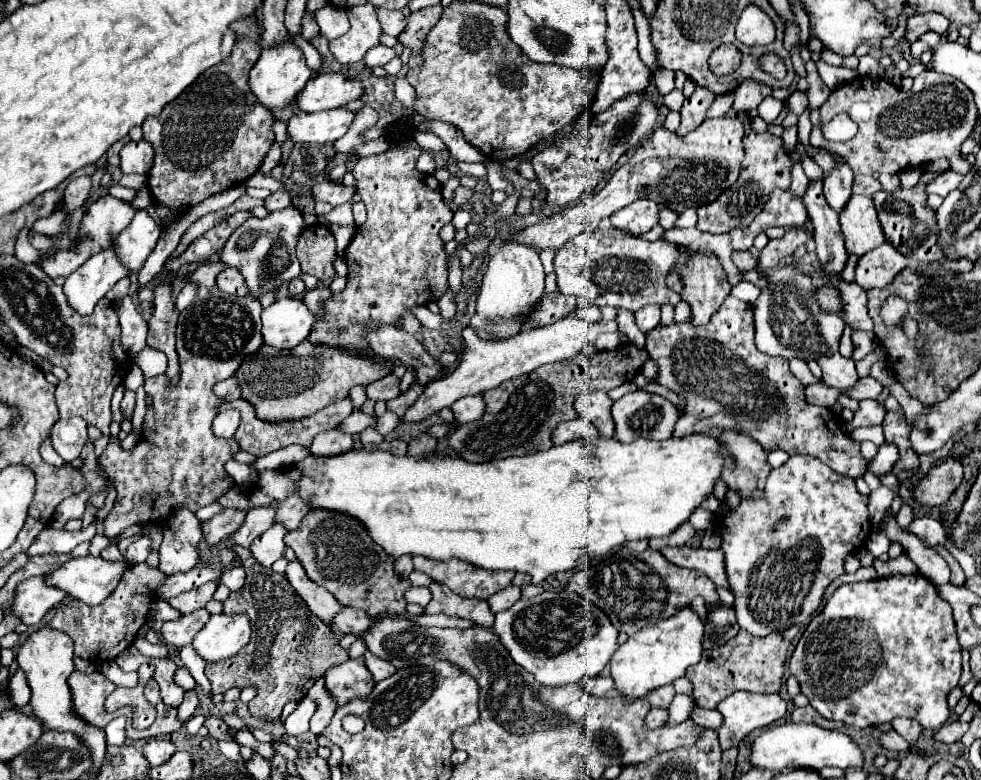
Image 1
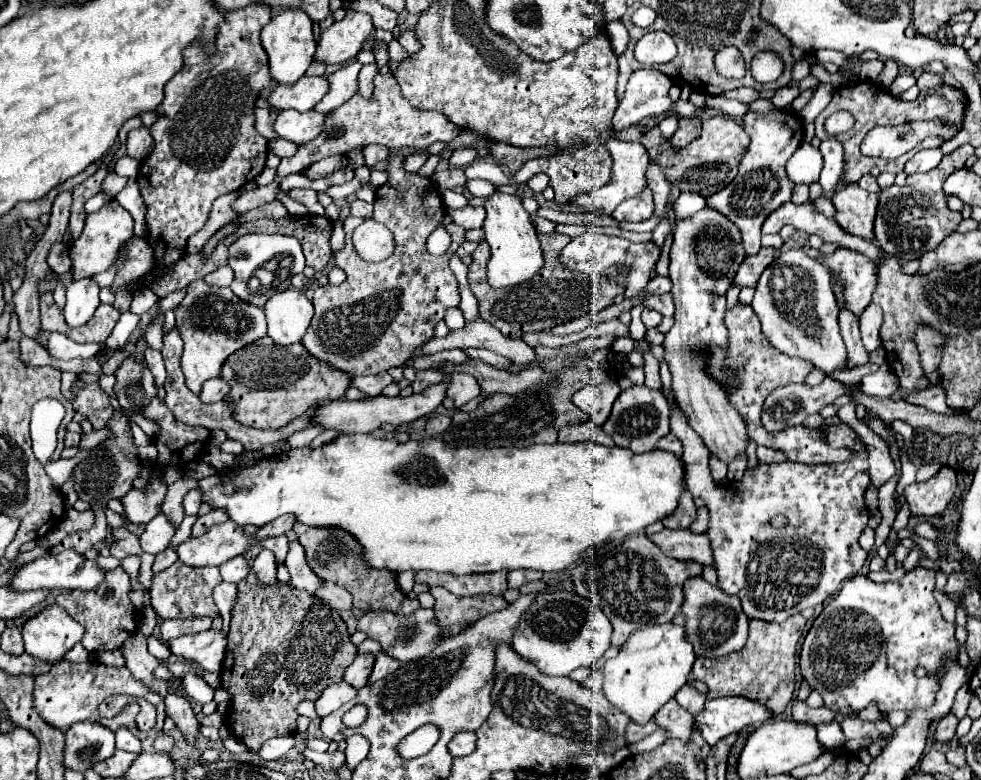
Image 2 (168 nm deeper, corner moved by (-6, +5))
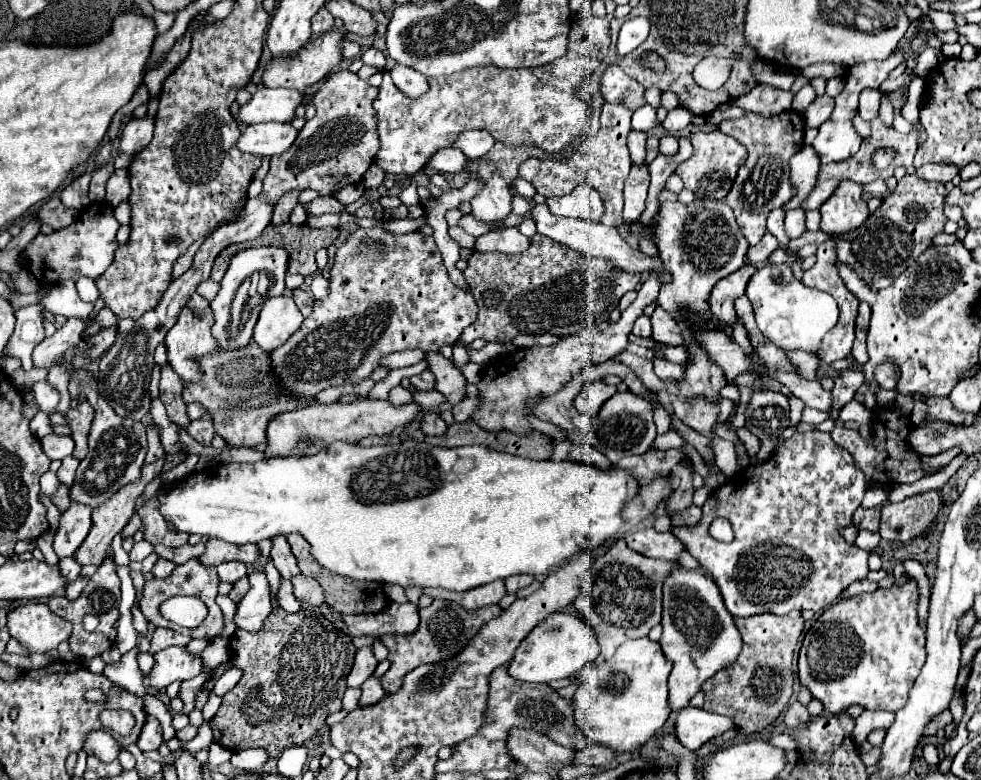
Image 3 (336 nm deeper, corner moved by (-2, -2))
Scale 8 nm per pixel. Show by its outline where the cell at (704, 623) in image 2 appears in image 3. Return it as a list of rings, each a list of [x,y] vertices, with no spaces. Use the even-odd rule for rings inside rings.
[[[675,565],[663,581],[663,635],[659,639],[663,653],[673,661],[669,675],[669,705],[673,711],[687,707],[689,699],[701,689],[703,681],[725,665],[733,663],[741,651],[741,635],[727,611],[719,587],[711,575],[699,569]]]

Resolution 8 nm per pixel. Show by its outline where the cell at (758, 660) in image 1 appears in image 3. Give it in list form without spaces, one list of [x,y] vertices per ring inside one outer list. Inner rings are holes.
[[[791,611],[783,617],[763,613],[751,615],[747,619],[735,619],[741,631],[743,649],[735,663],[723,667],[713,677],[709,677],[701,691],[705,693],[705,711],[729,715],[737,725],[737,731],[751,735],[763,731],[771,725],[793,693],[793,649],[803,631],[803,617],[799,611]]]

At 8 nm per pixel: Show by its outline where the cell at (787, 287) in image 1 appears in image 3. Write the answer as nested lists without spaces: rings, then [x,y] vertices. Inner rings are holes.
[[[765,263],[749,279],[745,295],[753,303],[757,327],[781,349],[803,349],[807,353],[815,353],[825,333],[833,329],[839,319],[835,299],[823,291],[805,287],[793,277],[789,265]]]

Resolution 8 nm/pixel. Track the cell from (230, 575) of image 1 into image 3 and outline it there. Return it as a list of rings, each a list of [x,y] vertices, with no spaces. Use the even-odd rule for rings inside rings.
[[[229,561],[229,563],[223,563],[223,565],[217,565],[217,573],[219,573],[219,579],[221,579],[221,581],[235,583],[235,581],[239,581],[241,577],[247,575],[247,569],[245,569],[245,565],[239,563],[239,561]]]

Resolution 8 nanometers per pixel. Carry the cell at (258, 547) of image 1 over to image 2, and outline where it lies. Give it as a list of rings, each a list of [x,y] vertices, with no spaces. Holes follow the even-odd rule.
[[[261,550],[259,556],[255,558],[253,570],[257,572],[257,578],[263,584],[275,584],[275,574],[277,574],[277,562],[275,562],[275,554],[271,550]]]

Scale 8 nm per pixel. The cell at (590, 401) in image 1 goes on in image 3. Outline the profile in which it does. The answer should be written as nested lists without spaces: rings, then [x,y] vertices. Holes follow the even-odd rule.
[[[595,381],[595,383],[585,383],[579,391],[579,395],[575,397],[575,409],[579,413],[585,415],[597,415],[597,411],[601,409],[603,401],[609,399],[617,389],[613,385],[607,385],[603,381]]]

